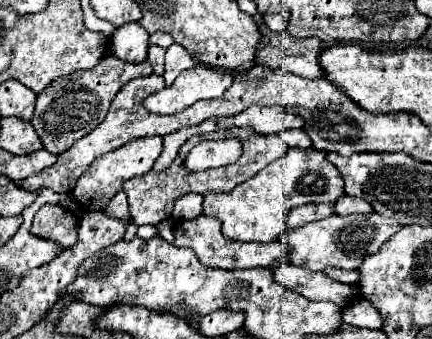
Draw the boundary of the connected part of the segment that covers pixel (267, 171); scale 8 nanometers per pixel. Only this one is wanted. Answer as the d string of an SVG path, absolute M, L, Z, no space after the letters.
M287 148L287 152L271 166L265 166L251 180L235 186L231 192L207 194L203 202L203 214L221 222L221 232L227 240L271 242L283 232L291 208L301 204L335 202L343 194L343 178L327 160L327 152L317 152L313 148Z

